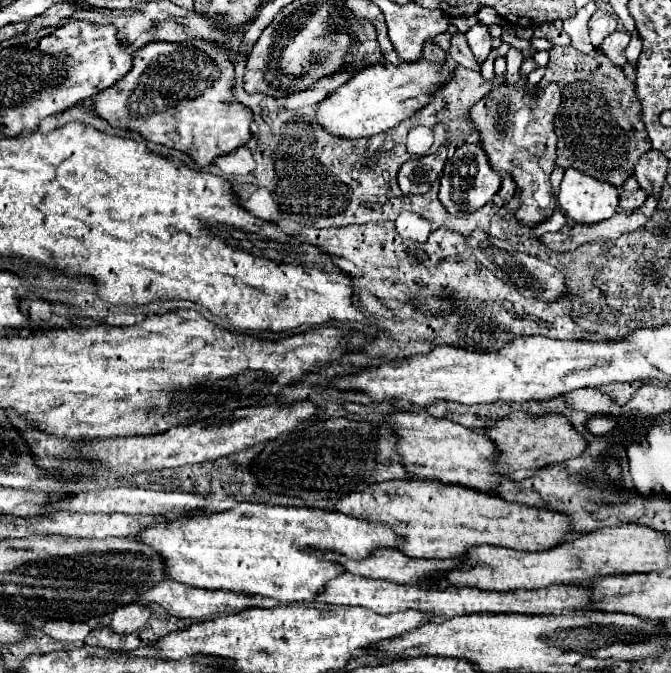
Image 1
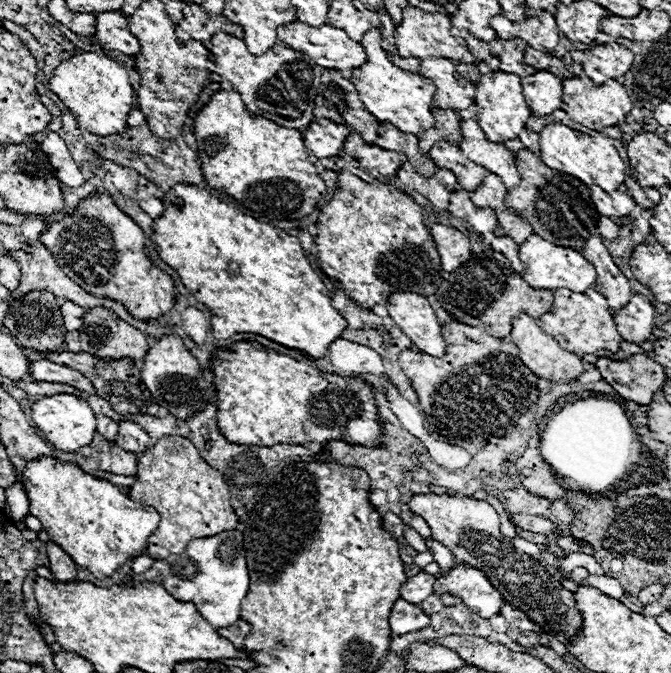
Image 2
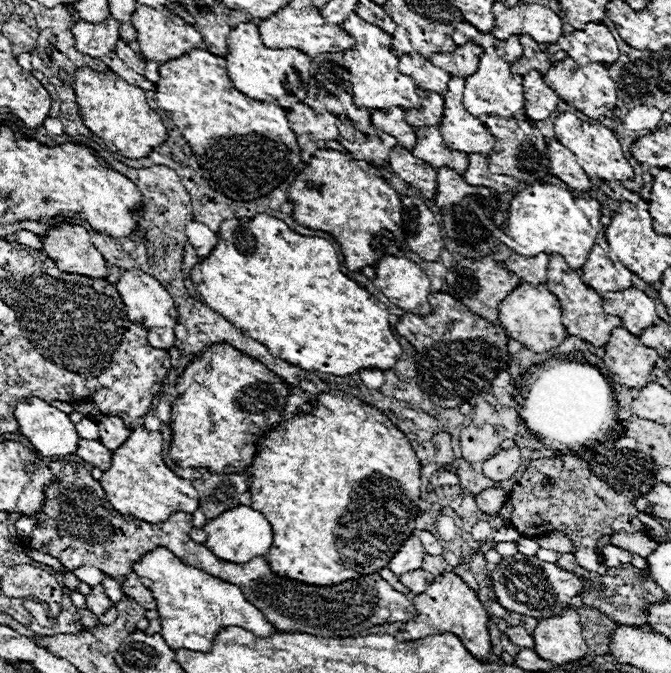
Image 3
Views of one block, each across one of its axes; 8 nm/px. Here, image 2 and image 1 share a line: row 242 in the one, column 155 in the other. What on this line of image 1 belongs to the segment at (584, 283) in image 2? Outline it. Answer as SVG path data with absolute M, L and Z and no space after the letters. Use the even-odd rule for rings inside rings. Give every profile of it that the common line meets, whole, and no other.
M240 504L238 508L216 512L208 516L190 516L190 518L174 518L164 524L148 526L138 534L138 540L146 546L152 546L164 558L166 576L174 582L192 586L192 588L206 588L206 590L236 590L244 594L258 594L276 598L282 604L294 602L312 602L312 598L322 590L322 586L340 574L340 566L334 562L304 554L302 548L318 548L318 550L334 550L348 558L362 560L374 548L394 548L400 538L388 526L374 524L358 518L348 518L340 512L316 510L316 508L292 508L292 506L264 506L254 508L258 512L248 512L248 506L256 504Z

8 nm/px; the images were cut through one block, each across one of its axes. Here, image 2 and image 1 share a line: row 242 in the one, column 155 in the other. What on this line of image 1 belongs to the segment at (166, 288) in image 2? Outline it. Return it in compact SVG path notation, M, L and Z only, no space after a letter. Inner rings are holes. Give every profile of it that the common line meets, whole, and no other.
M188 40L182 44L150 42L134 52L132 70L120 82L116 82L116 86L88 100L86 108L104 118L112 128L140 132L148 142L180 150L198 166L208 166L214 158L230 154L250 140L252 110L234 100L232 86L234 64L228 60L226 50L222 50L218 44L208 44L206 40Z

